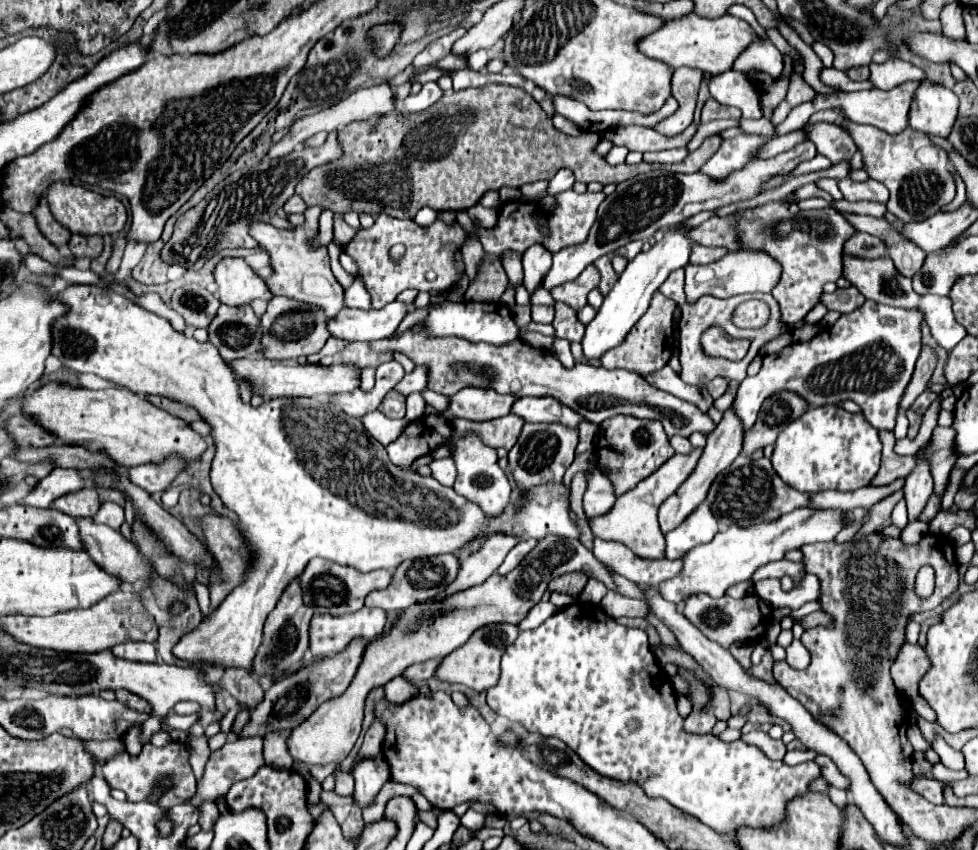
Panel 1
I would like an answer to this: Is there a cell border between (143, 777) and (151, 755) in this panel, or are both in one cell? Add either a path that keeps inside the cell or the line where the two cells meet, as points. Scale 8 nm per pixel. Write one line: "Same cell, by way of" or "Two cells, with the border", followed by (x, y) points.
Same cell, by way of (153, 772)

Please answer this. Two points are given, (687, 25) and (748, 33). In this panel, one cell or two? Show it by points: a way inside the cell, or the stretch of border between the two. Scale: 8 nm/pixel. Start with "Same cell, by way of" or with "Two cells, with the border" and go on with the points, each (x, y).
Same cell, by way of (696, 35), (741, 43)

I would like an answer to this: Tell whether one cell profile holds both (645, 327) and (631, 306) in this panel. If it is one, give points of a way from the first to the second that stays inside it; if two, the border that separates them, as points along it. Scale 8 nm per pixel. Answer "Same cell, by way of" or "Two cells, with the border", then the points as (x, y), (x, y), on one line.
Two cells, with the border (600, 359), (604, 352), (607, 352), (610, 348), (615, 348), (624, 341), (628, 332), (631, 332), (636, 322), (648, 310), (654, 293), (659, 291)

